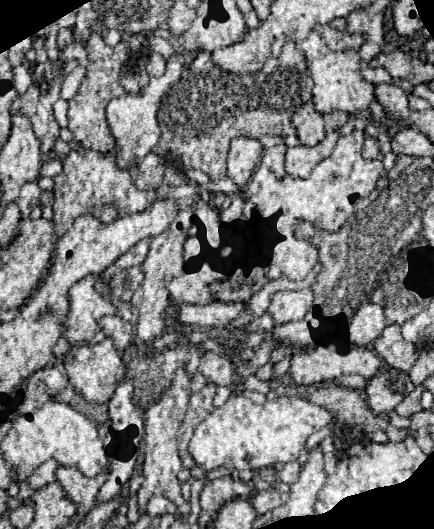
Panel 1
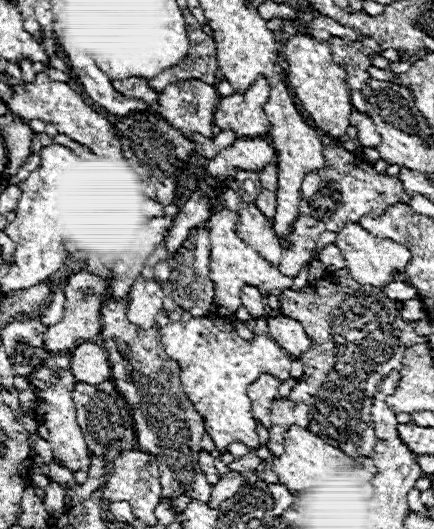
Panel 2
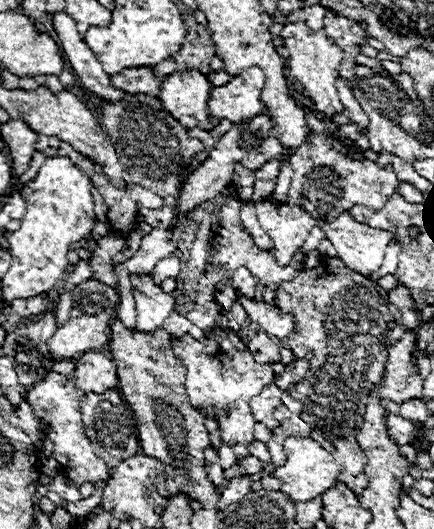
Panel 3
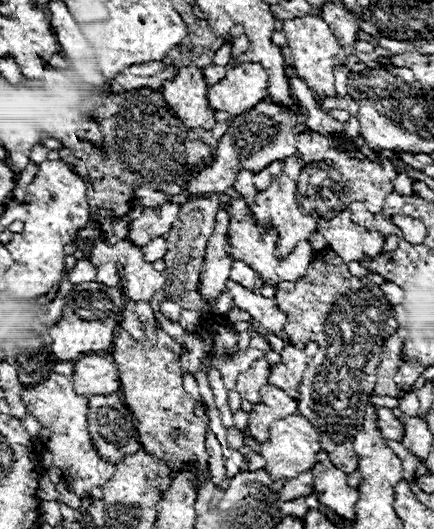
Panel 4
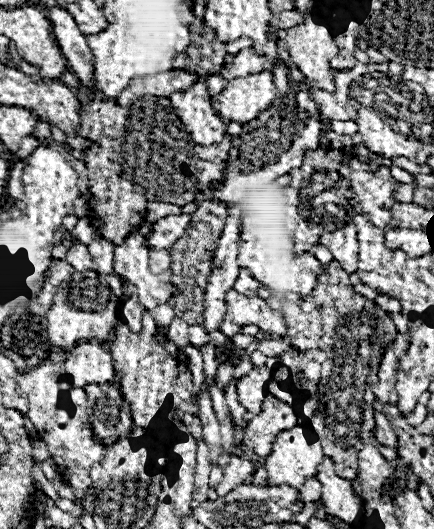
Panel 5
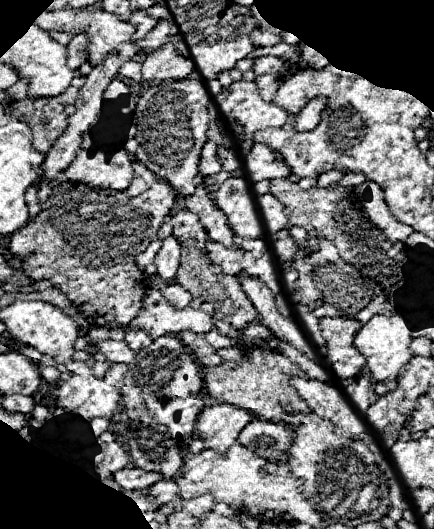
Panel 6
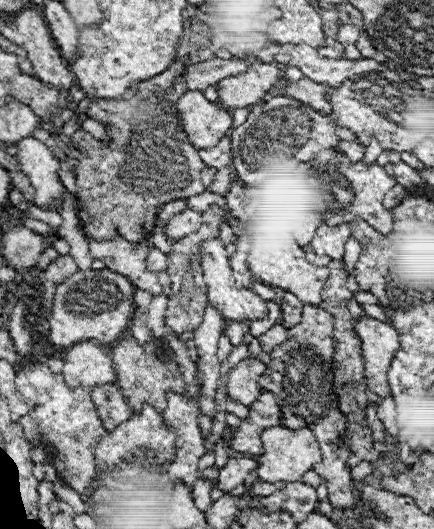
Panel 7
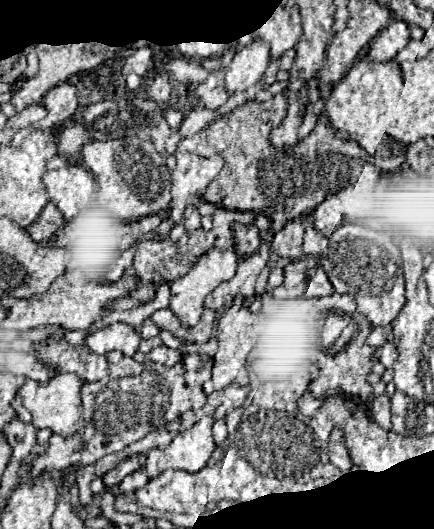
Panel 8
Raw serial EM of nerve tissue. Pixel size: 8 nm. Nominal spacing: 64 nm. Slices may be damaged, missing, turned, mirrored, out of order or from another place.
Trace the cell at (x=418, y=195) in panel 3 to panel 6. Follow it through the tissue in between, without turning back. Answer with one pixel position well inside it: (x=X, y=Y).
(x=269, y=85)

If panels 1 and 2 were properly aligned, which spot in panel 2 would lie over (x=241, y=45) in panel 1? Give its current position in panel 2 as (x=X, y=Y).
(x=394, y=396)

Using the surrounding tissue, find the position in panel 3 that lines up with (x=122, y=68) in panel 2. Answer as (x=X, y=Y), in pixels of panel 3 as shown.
(x=117, y=59)

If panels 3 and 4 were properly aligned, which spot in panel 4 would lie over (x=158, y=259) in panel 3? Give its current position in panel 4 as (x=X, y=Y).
(x=147, y=238)

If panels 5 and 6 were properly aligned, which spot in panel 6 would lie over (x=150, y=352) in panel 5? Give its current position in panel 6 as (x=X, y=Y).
(x=240, y=365)

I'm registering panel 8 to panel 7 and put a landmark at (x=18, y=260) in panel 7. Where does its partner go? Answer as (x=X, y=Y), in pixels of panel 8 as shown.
(x=148, y=88)

